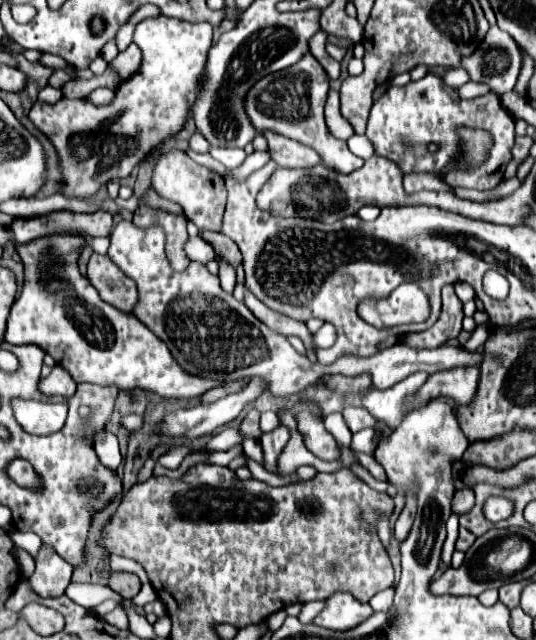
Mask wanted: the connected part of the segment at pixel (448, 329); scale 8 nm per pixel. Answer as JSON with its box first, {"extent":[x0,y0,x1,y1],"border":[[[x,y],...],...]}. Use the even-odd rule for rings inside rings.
{"extent":[403,284,463,348],"border":[[[451,284],[443,288],[441,296],[443,296],[443,310],[439,320],[429,330],[403,336],[403,344],[411,348],[437,348],[437,346],[443,346],[447,340],[453,340],[459,336],[461,320],[463,320],[463,304],[457,298]]]}

